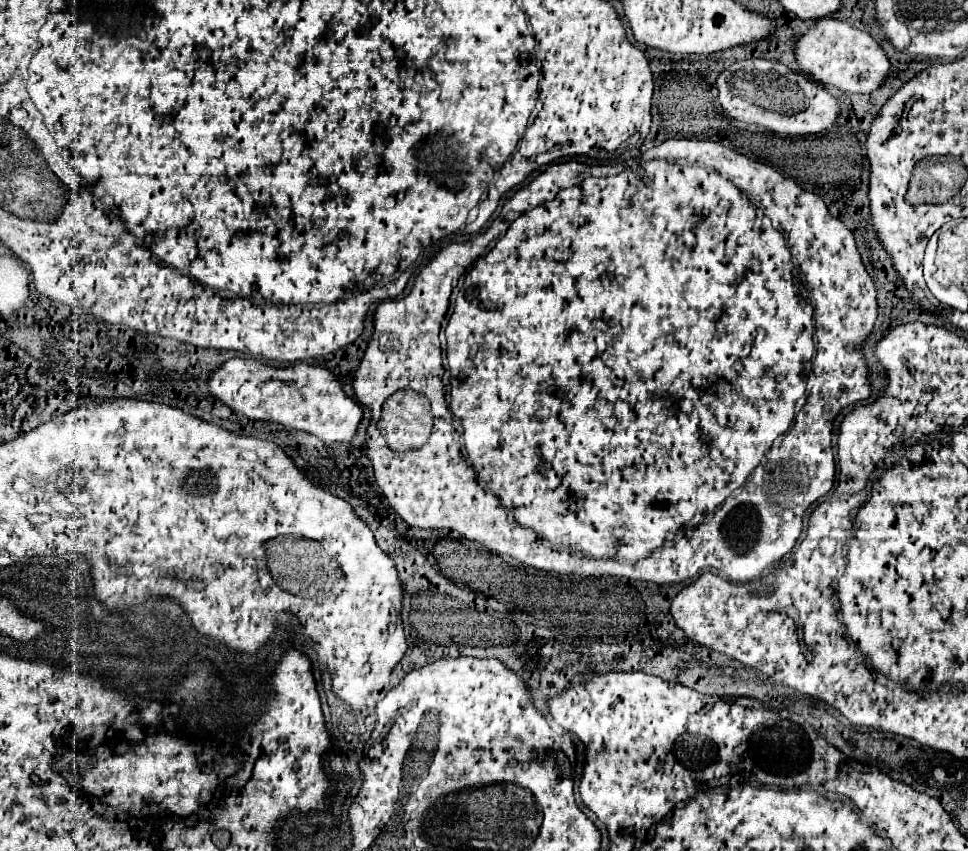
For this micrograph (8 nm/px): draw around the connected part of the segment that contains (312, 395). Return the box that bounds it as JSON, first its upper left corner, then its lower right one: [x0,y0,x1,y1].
[207,358,363,444]

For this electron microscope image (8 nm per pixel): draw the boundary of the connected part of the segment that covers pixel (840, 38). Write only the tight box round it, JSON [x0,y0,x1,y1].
[793,16,889,94]

